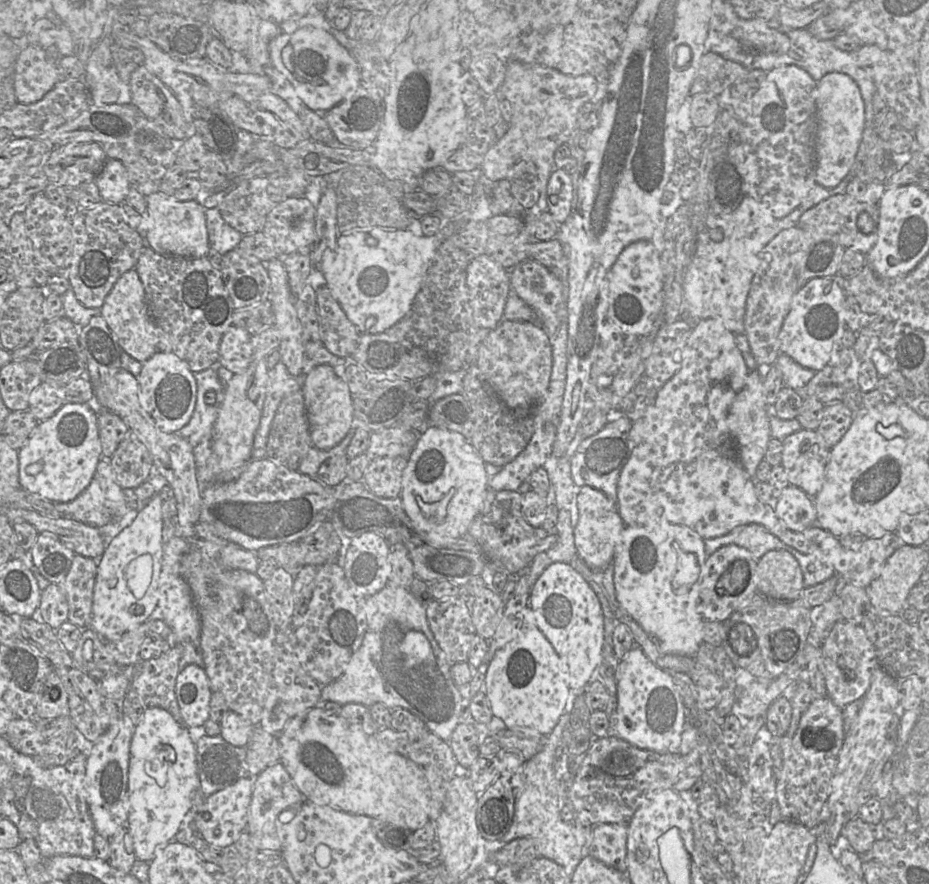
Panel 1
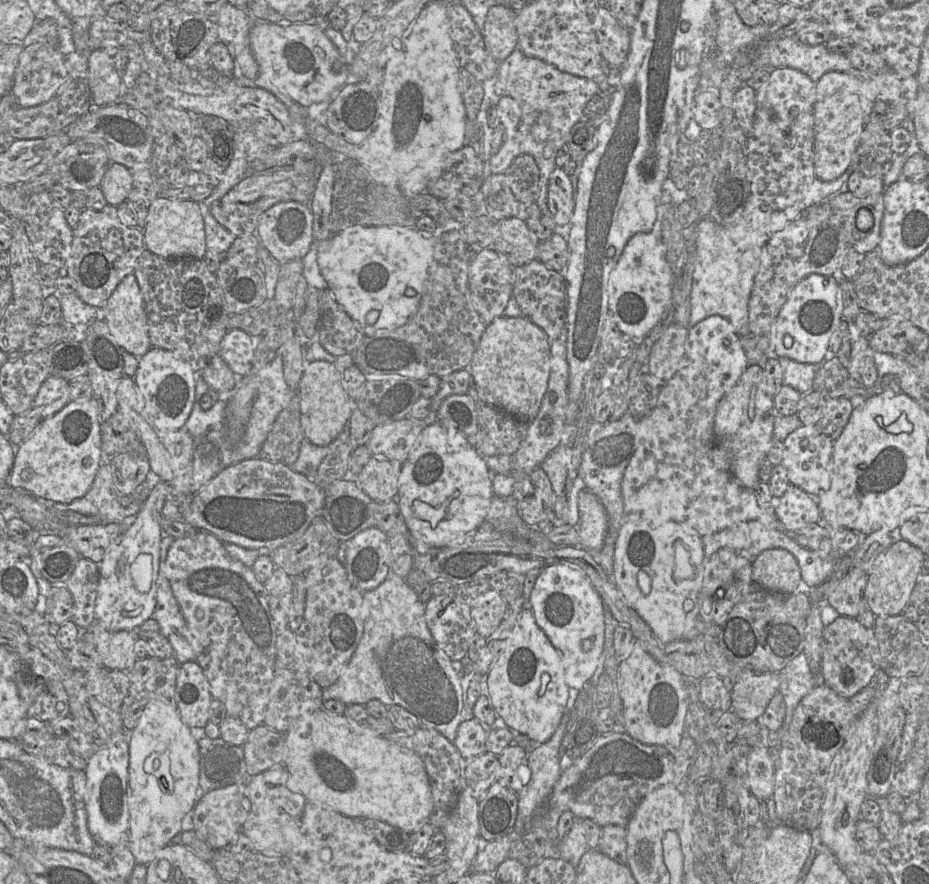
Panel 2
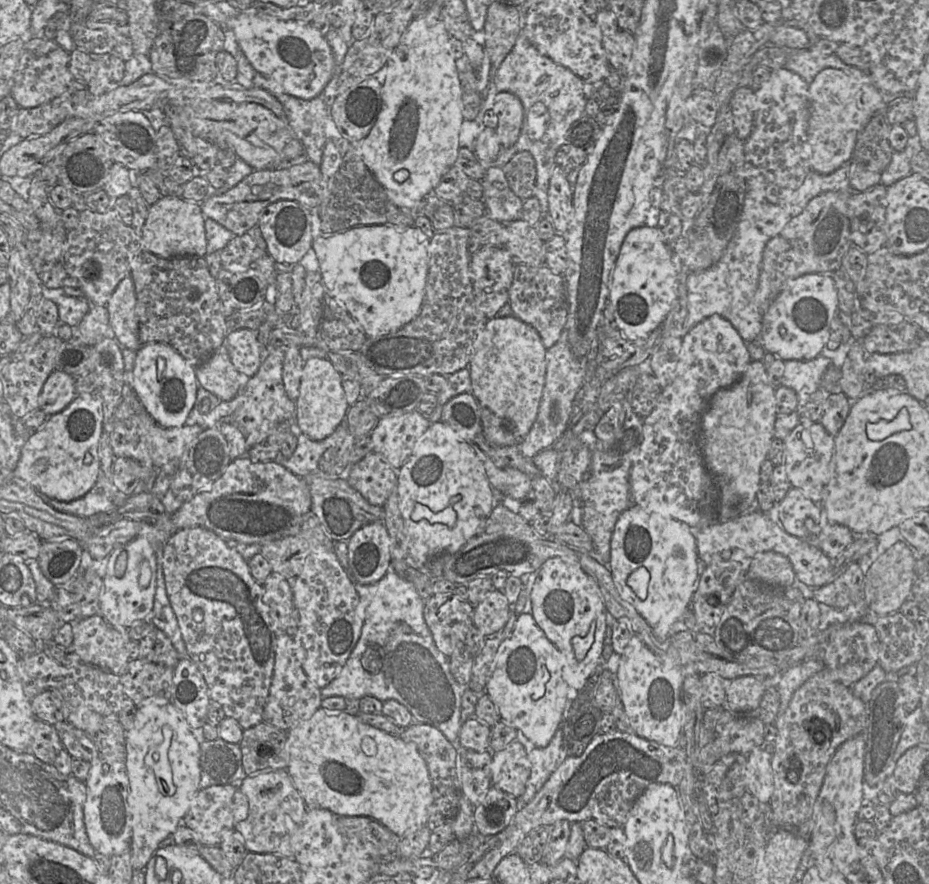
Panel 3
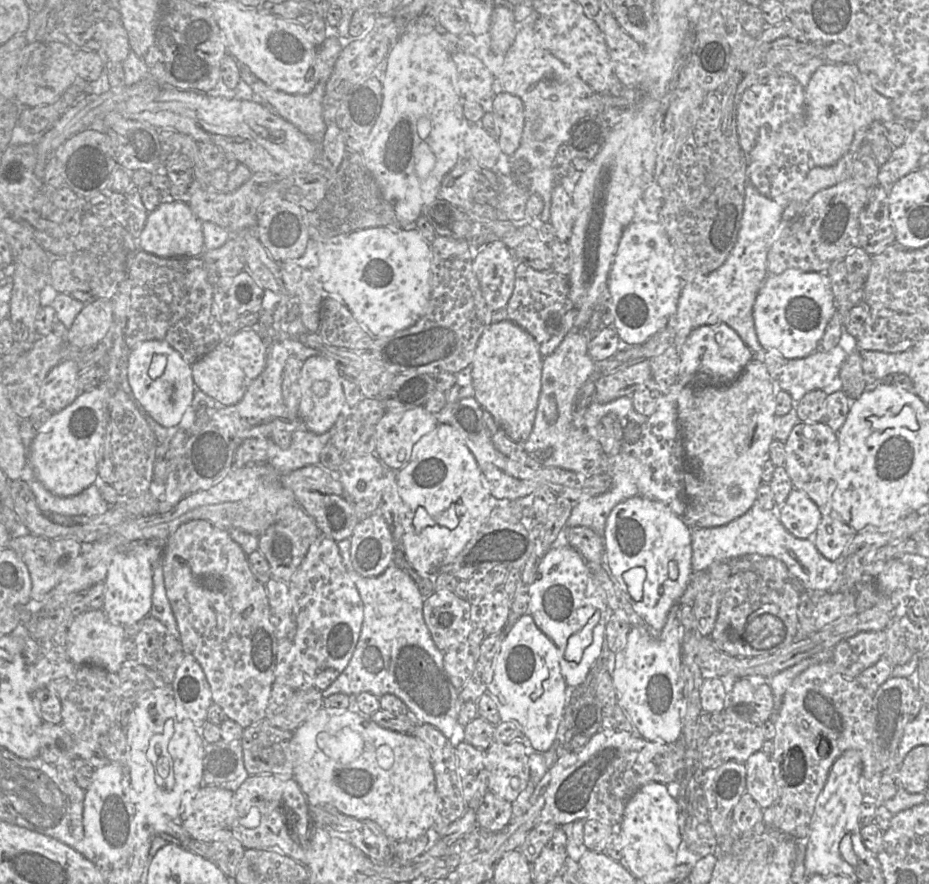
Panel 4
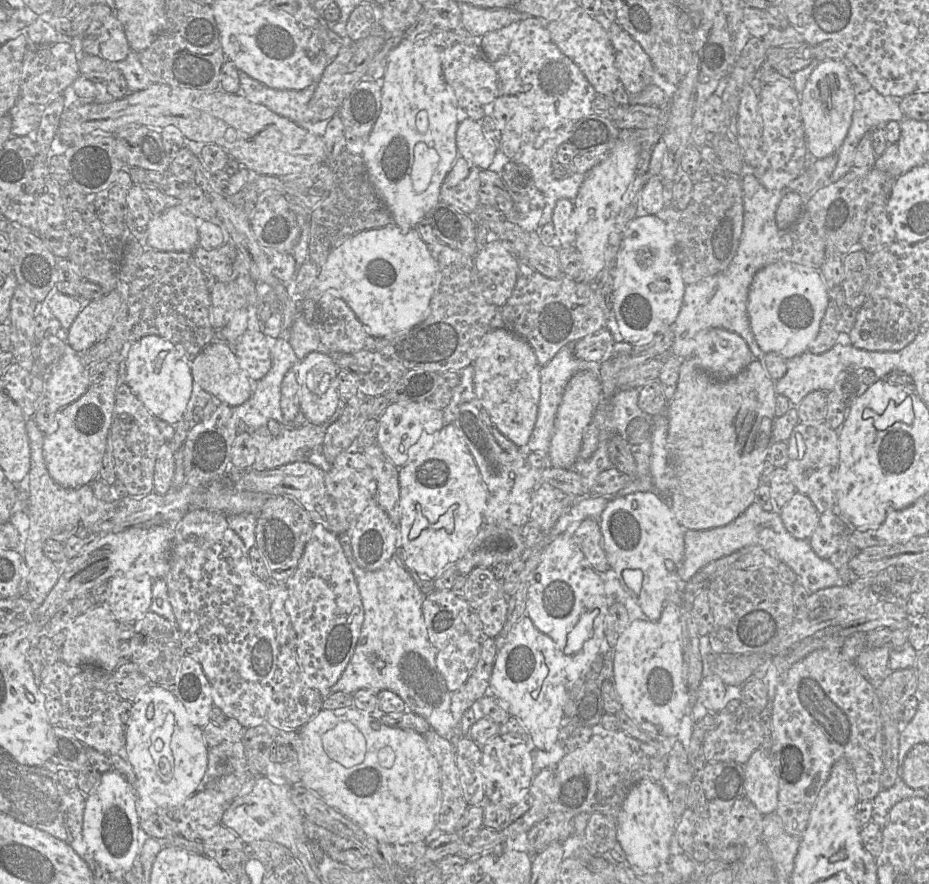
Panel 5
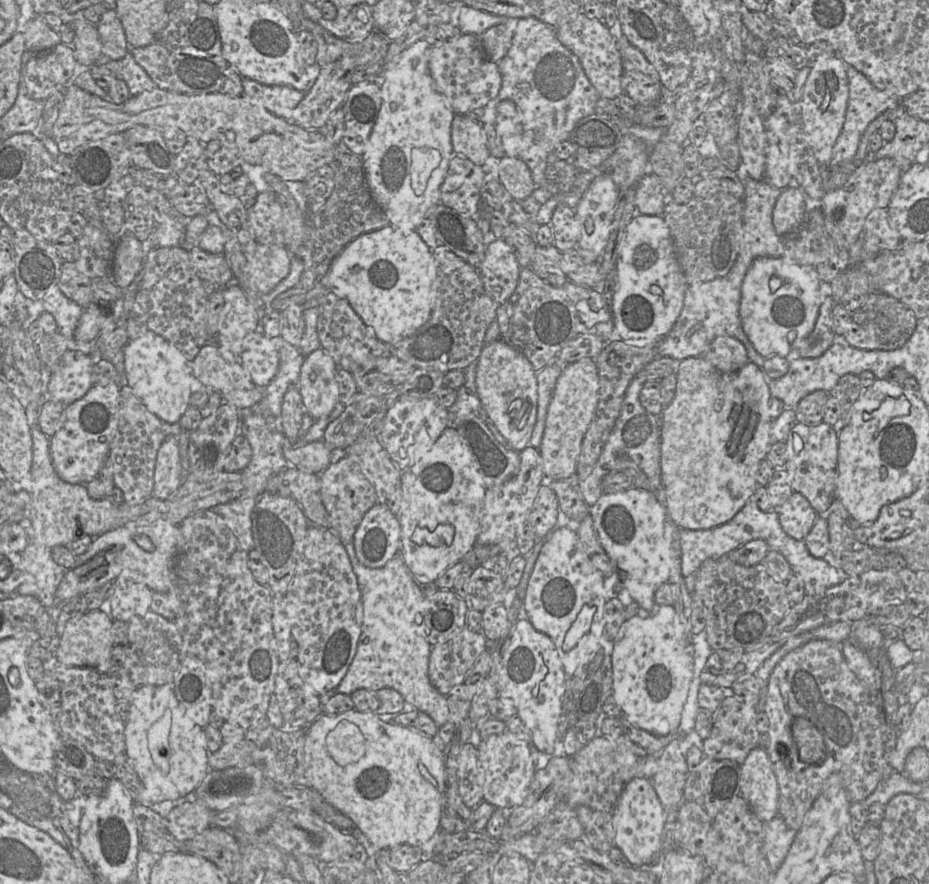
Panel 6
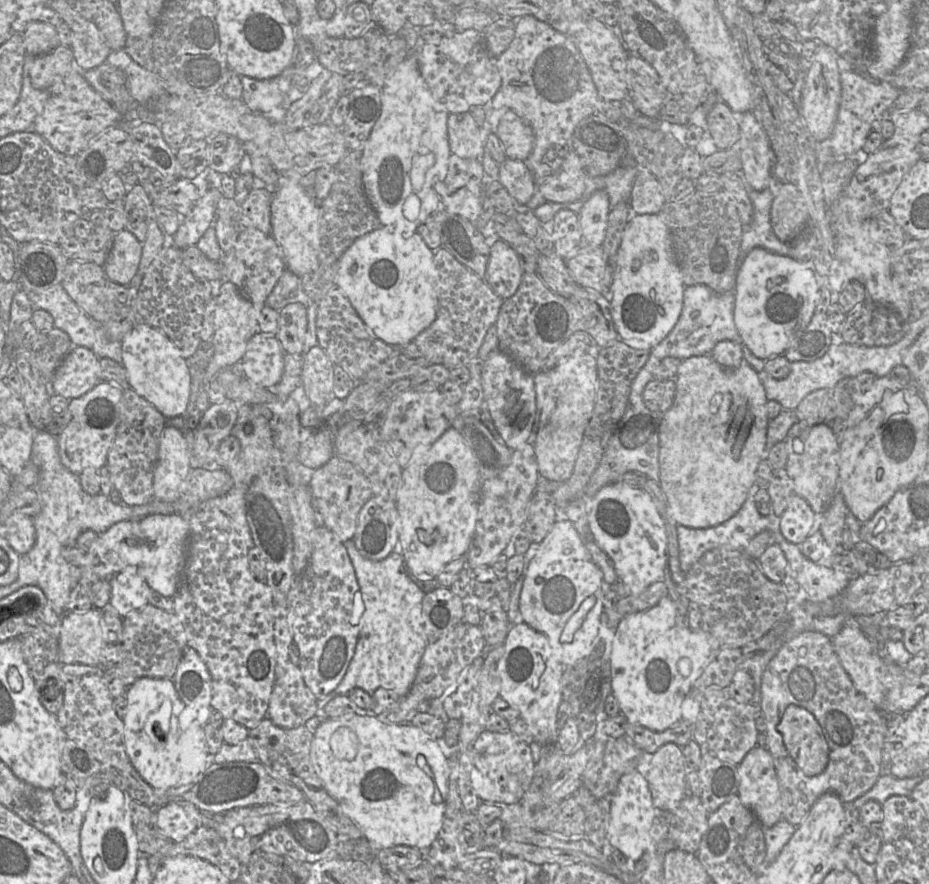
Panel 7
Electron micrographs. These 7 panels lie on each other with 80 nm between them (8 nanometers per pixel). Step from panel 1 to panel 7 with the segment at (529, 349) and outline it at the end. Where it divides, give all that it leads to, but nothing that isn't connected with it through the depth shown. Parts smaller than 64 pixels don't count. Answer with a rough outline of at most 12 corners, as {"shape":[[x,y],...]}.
{"shape":[[495,350],[484,360],[484,401],[505,445],[528,443],[533,374]]}

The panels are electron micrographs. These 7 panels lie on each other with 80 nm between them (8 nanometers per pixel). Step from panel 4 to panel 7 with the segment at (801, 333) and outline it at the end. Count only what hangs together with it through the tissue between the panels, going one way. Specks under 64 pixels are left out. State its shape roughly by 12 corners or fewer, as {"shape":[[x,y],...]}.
{"shape":[[752,249],[735,282],[734,324],[761,360],[810,322],[814,271]]}

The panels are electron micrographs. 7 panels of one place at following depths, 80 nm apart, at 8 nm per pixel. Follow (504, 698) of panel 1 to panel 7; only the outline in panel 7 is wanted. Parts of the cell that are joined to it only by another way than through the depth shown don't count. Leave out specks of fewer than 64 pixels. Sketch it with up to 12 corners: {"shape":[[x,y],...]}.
{"shape":[[512,624],[500,696],[534,741],[558,744],[564,665],[547,637]]}

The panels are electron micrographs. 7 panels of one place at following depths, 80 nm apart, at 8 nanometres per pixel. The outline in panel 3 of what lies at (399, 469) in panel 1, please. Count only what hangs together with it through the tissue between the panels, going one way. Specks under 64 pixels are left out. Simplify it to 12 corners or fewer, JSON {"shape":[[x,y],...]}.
{"shape":[[371,452],[352,464],[347,482],[383,507],[397,471]]}

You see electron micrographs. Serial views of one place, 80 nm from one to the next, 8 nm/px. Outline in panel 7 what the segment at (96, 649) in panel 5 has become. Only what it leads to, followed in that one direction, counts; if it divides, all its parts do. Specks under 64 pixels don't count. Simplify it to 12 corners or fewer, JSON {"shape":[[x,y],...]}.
{"shape":[[102,611],[62,616],[57,662],[100,666]]}

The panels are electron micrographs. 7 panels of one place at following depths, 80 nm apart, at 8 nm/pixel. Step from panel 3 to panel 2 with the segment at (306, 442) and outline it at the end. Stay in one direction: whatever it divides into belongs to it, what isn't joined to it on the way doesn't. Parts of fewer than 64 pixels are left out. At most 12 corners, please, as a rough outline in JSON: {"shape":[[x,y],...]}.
{"shape":[[349,424],[330,444],[300,444],[292,470],[316,479],[325,456],[349,440]]}

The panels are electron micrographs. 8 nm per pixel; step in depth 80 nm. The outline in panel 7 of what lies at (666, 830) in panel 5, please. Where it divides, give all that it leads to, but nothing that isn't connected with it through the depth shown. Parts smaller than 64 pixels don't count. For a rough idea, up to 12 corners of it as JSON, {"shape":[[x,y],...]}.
{"shape":[[624,774],[610,798],[607,839],[638,861],[657,812],[646,777]]}

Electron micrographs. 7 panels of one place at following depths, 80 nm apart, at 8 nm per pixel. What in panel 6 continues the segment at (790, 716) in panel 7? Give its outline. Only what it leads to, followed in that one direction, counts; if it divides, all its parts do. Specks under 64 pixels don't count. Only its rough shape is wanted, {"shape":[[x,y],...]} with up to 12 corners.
{"shape":[[795,719],[792,734],[802,762],[825,759],[823,736],[809,720]]}

